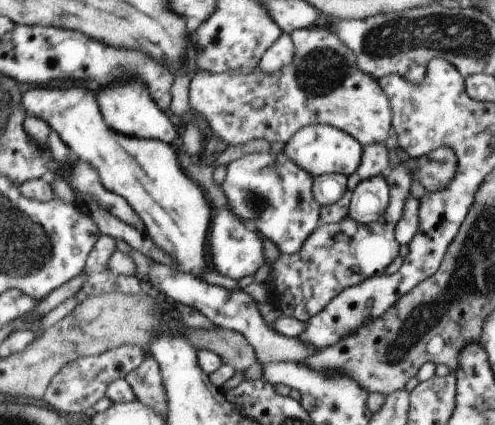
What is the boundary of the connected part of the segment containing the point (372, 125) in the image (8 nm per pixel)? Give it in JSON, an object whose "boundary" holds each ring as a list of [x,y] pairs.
{"boundary":[[[327,27],[298,29],[289,34],[293,44],[292,60],[278,68],[278,72],[264,74],[254,66],[250,72],[244,70],[230,70],[210,74],[208,72],[194,71],[188,87],[189,108],[194,108],[197,114],[202,114],[213,130],[214,137],[221,147],[236,146],[262,138],[267,142],[286,143],[298,130],[310,124],[328,124],[342,132],[349,133],[361,146],[366,144],[384,144],[390,132],[390,106],[387,96],[378,88],[374,78],[358,68],[354,62],[354,52],[346,48],[342,40]]]}

